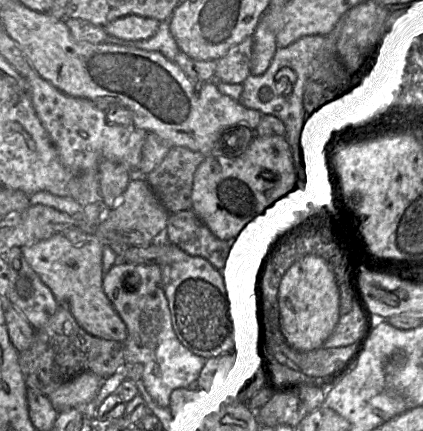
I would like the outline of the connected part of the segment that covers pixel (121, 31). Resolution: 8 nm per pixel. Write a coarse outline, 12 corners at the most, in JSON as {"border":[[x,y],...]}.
{"border":[[126,17],[104,27],[109,36],[140,42],[153,38],[160,23]]}

